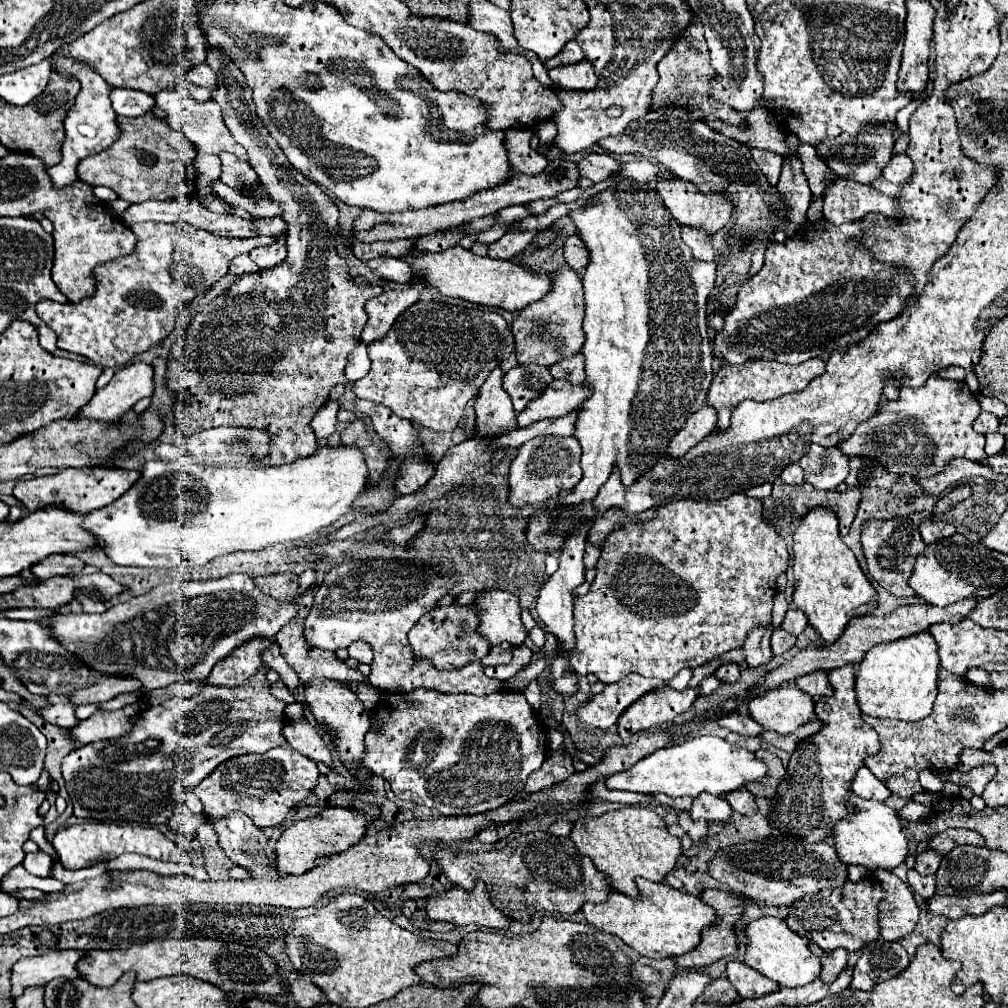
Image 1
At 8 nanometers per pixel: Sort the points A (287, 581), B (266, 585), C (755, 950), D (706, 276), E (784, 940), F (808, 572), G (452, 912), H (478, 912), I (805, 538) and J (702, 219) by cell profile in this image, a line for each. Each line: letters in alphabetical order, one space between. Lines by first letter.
A B
C E
D
F I
G H
J

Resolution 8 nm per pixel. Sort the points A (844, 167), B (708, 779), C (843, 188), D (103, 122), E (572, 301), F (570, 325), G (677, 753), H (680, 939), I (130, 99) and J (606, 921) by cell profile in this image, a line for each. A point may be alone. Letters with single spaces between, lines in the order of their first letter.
A
B G
C
D
E F
H J
I

